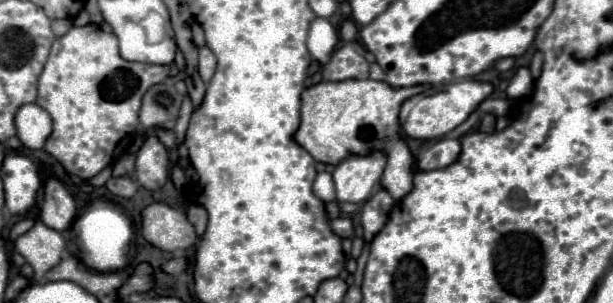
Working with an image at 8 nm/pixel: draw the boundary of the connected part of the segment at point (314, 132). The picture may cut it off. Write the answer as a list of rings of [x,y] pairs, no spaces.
[[[371,63],[371,79],[349,79],[339,83],[321,81],[301,95],[301,127],[295,133],[297,143],[311,153],[319,163],[339,165],[351,155],[369,155],[373,151],[383,151],[387,157],[387,167],[383,171],[383,189],[393,199],[403,199],[413,189],[413,167],[417,159],[411,153],[407,141],[401,139],[399,109],[403,101],[421,93],[427,85],[393,89],[383,79],[385,73],[377,63]]]

